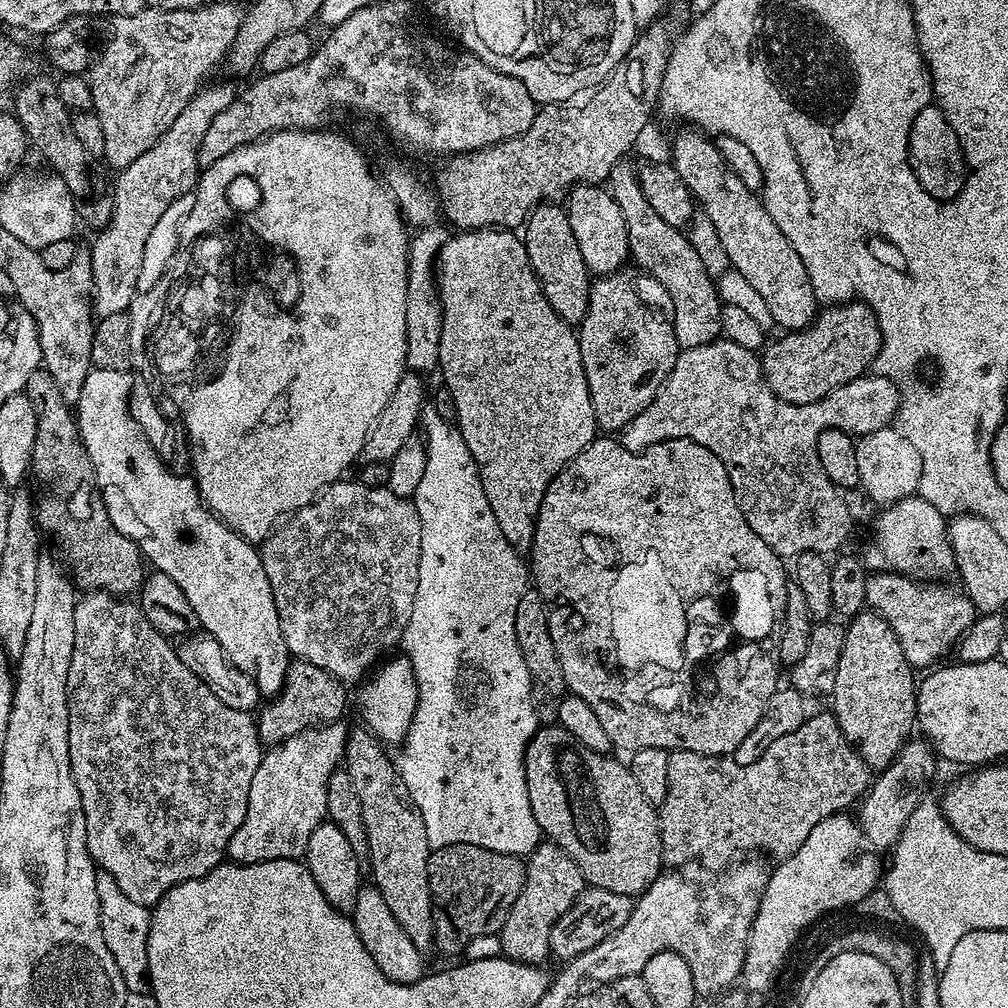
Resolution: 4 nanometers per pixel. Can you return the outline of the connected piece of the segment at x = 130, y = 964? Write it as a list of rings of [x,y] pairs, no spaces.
[[[97,871],[95,885],[98,889],[103,941],[109,947],[128,990],[145,992],[150,986],[148,982],[149,958],[146,953],[146,942],[149,936],[151,911],[147,905],[132,902],[122,892],[117,880],[109,872]]]

